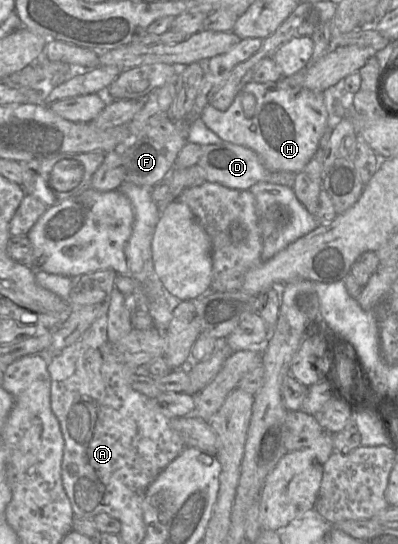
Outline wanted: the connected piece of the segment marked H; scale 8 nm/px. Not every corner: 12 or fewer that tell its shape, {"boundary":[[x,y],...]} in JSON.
{"boundary":[[305,69],[248,82],[200,118],[271,171],[298,173],[330,128]]}

